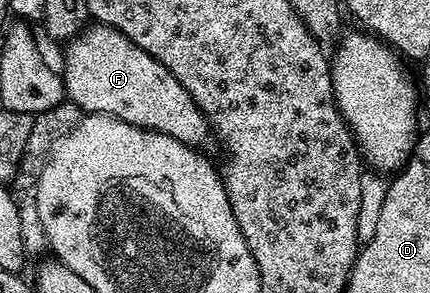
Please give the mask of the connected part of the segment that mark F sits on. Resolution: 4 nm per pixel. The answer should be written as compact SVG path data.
M90 24L77 37L70 38L64 50L63 77L68 101L77 104L86 115L106 114L140 130L166 134L194 148L201 148L211 138L209 121L187 88L183 88L155 56L143 52L143 48L123 36L123 32Z

